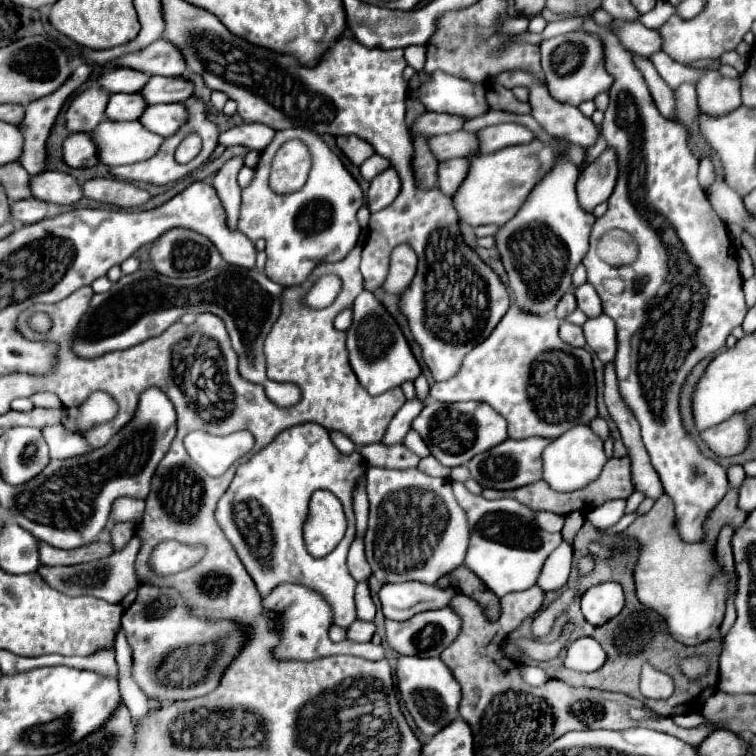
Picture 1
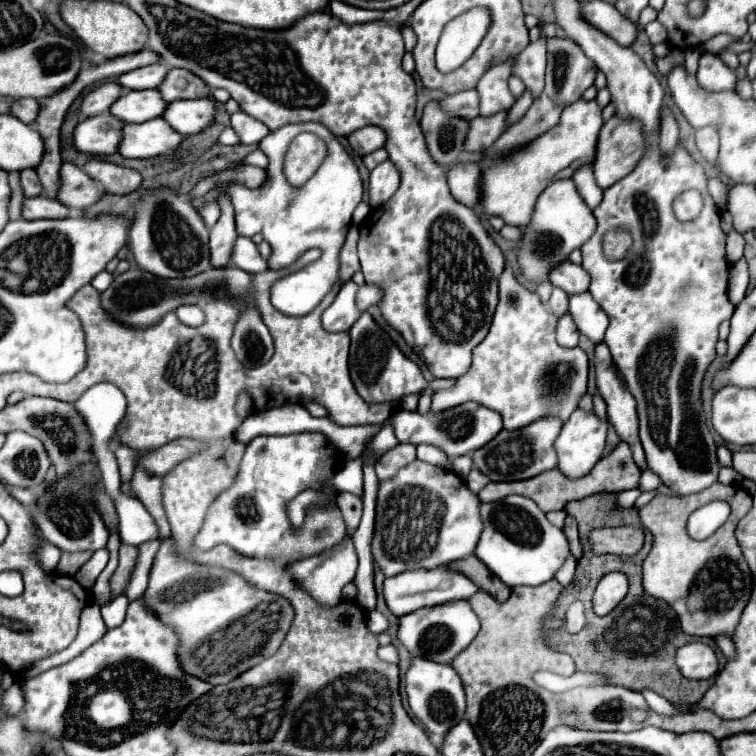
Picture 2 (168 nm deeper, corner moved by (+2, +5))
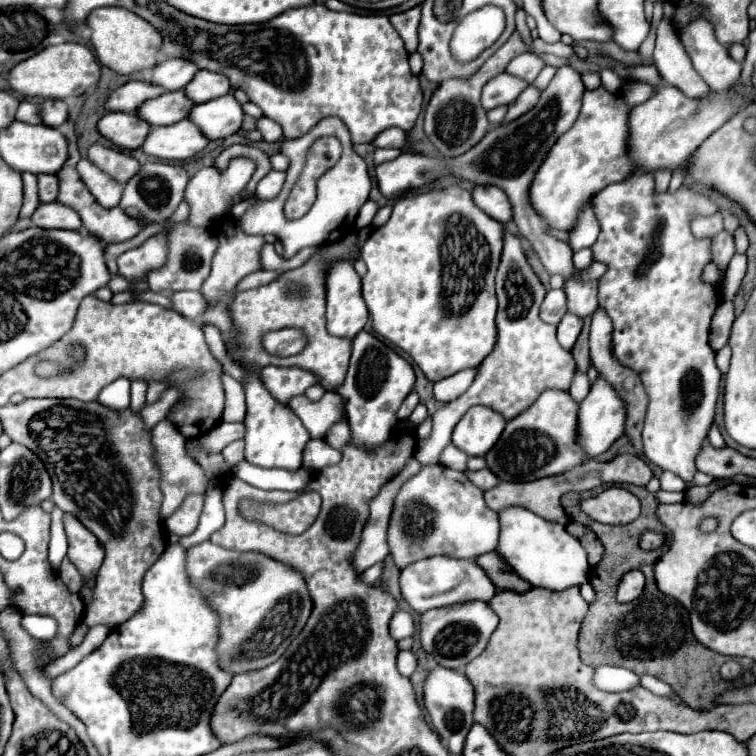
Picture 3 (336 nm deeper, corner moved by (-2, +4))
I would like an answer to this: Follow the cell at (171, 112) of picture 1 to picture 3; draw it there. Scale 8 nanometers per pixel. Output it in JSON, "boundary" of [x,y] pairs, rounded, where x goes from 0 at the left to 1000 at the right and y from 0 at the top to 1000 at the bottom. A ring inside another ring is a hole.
{"boundary":[[[308,124],[261,138],[250,151],[250,156],[276,185],[295,185],[313,177],[319,172],[321,153],[324,151],[319,146],[319,138]]]}

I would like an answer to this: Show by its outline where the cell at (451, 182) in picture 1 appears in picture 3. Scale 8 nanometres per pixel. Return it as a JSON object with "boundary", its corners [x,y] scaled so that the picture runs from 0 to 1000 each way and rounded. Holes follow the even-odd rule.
{"boundary":[[[628,246],[628,251],[626,251],[626,267],[642,283],[652,286],[663,296],[671,296],[671,294],[679,291],[679,278],[676,278],[673,262],[657,246]]]}

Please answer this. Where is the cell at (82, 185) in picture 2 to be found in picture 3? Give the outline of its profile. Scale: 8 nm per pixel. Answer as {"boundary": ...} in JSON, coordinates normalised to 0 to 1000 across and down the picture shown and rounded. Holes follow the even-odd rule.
{"boundary":[[[115,209],[104,212],[102,225],[110,235],[110,241],[118,246],[120,257],[126,259],[126,265],[139,272],[139,275],[149,275],[157,270],[160,257],[163,257],[163,243],[144,235],[144,230],[139,230],[136,225],[131,225],[126,217],[120,217]]]}

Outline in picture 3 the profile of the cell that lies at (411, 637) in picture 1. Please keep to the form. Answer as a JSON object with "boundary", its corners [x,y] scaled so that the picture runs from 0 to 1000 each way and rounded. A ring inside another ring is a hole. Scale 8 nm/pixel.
{"boundary":[[[615,796],[615,799],[575,804],[557,815],[554,847],[560,860],[575,868],[578,878],[583,878],[586,884],[612,886],[626,870],[631,870],[644,857],[647,841],[652,839],[657,825],[660,825],[657,812],[642,796]]]}

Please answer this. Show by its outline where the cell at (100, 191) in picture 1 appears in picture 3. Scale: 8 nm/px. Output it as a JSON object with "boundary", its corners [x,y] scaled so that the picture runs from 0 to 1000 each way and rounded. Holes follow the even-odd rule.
{"boundary":[[[123,190],[118,196],[118,212],[128,217],[134,225],[139,225],[147,235],[157,238],[160,243],[168,243],[168,238],[176,233],[176,228],[184,225],[184,214],[176,206],[168,206],[157,198],[142,196],[136,190]]]}

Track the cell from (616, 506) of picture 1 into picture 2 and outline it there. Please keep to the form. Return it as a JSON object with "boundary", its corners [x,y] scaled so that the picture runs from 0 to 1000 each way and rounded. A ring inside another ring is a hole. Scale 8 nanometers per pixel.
{"boundary":[[[832,647],[832,649],[821,649],[819,655],[816,655],[816,663],[813,663],[813,668],[819,671],[819,673],[827,673],[827,671],[837,671],[837,665],[840,665],[840,660],[848,655],[848,649],[845,647]]]}

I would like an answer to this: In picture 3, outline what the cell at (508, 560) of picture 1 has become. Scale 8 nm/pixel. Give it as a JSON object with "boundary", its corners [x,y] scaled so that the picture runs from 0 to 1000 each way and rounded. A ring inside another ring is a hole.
{"boundary":[[[668,672],[660,677],[663,709],[657,730],[676,746],[679,757],[697,767],[702,775],[726,778],[731,783],[750,780],[755,775],[774,772],[779,767],[776,733],[763,712],[734,690],[724,690],[716,683],[694,672]]]}

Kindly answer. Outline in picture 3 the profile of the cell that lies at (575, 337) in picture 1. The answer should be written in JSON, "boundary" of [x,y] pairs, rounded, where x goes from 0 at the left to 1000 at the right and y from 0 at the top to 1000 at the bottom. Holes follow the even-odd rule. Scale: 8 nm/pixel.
{"boundary":[[[750,413],[745,418],[745,423],[739,426],[739,431],[737,431],[737,450],[739,450],[739,455],[747,463],[755,463],[761,450],[763,450],[763,444],[766,444],[766,439],[769,439],[769,434],[771,434],[771,421],[758,418],[755,413]]]}

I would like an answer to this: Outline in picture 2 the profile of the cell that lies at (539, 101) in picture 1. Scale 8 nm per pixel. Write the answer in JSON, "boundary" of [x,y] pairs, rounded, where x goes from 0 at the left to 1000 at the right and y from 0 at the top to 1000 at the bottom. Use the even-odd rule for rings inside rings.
{"boundary":[[[721,46],[708,54],[700,57],[694,62],[694,67],[689,67],[689,73],[679,75],[679,99],[687,102],[694,115],[702,120],[705,131],[710,131],[710,126],[716,126],[718,120],[718,99],[721,99]]]}

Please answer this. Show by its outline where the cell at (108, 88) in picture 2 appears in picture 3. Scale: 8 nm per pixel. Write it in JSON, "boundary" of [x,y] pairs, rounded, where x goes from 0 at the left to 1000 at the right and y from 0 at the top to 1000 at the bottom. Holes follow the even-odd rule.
{"boundary":[[[168,108],[144,127],[139,140],[147,148],[179,148],[189,135],[213,127],[216,122],[218,116],[197,108]]]}

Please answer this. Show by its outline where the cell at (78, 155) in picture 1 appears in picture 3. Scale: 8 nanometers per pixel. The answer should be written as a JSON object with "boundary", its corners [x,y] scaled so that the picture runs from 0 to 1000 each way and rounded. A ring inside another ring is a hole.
{"boundary":[[[142,148],[131,159],[131,175],[149,190],[168,198],[184,196],[197,172],[200,164],[176,148]]]}

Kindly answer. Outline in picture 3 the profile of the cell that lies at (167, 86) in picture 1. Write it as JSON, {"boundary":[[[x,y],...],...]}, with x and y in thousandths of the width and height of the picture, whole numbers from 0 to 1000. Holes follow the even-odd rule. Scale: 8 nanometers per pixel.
{"boundary":[[[263,93],[258,98],[258,103],[245,114],[245,122],[253,132],[266,138],[266,135],[276,135],[282,130],[290,130],[290,127],[308,122],[308,114],[303,111],[303,103],[298,98]]]}

